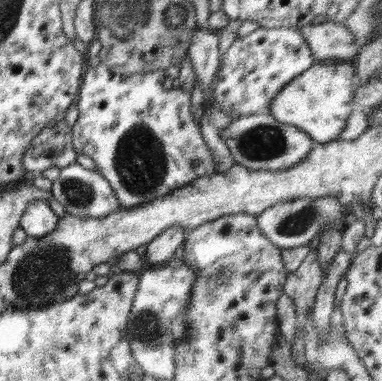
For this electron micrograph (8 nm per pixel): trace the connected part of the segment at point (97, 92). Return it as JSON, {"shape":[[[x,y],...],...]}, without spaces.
{"shape":[[[103,62],[93,67],[86,66],[85,71],[82,73],[82,81],[77,97],[77,104],[75,104],[79,110],[79,114],[76,122],[72,126],[72,147],[78,155],[86,154],[89,158],[93,159],[93,162],[95,162],[97,167],[96,171],[101,173],[101,176],[104,176],[105,180],[109,181],[115,196],[118,198],[121,208],[128,209],[129,207],[149,204],[151,201],[171,194],[174,190],[187,186],[196,178],[212,175],[216,172],[214,158],[201,136],[200,124],[195,121],[193,113],[191,113],[190,110],[191,94],[180,89],[164,90],[162,84],[166,76],[166,69],[159,69],[151,72],[140,72],[130,75],[120,75],[119,73],[112,73],[108,69],[108,66],[105,66],[105,63]]]}

